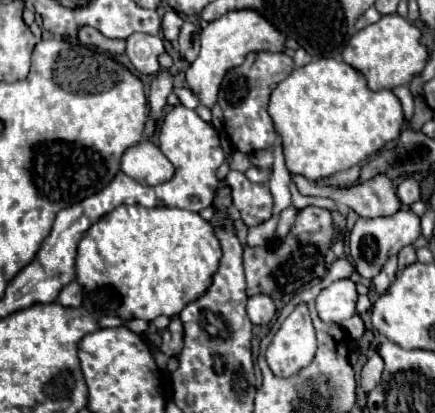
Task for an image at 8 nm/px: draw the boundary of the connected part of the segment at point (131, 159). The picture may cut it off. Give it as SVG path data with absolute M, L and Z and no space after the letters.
M150 140L130 146L122 156L120 170L146 186L158 186L174 176L174 166Z

